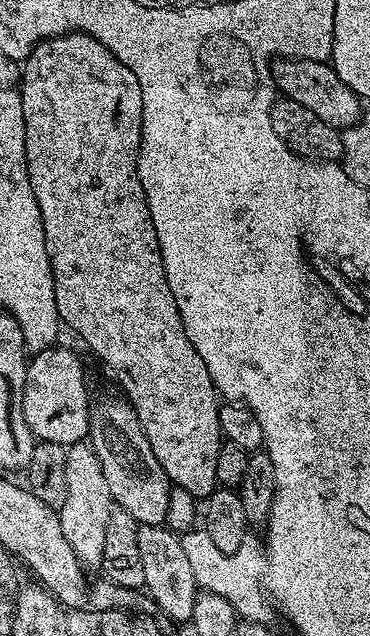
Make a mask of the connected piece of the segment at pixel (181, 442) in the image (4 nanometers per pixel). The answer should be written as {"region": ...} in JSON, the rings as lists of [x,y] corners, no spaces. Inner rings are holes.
{"region":[[[69,32],[65,36],[50,36],[48,40],[42,40],[41,43],[34,46],[28,60],[24,61],[23,71],[19,76],[19,91],[23,98],[27,136],[31,141],[31,147],[25,153],[29,167],[29,181],[39,206],[41,224],[44,226],[44,242],[47,243],[48,258],[52,264],[53,281],[55,282],[55,306],[61,315],[61,323],[68,327],[70,324],[89,343],[90,350],[107,367],[114,368],[116,379],[128,400],[137,400],[137,384],[129,384],[129,376],[125,376],[125,372],[157,372],[157,368],[149,368],[149,364],[173,364],[173,372],[181,372],[181,388],[161,388],[161,392],[177,392],[177,396],[165,396],[165,400],[173,400],[173,412],[161,412],[161,420],[157,420],[157,424],[153,424],[153,416],[140,416],[139,422],[145,420],[142,430],[146,434],[146,442],[150,444],[150,453],[159,462],[159,466],[163,466],[170,485],[187,490],[195,498],[206,498],[212,495],[214,489],[218,487],[216,458],[223,443],[219,414],[217,413],[219,396],[217,392],[209,396],[209,408],[177,408],[177,400],[205,400],[205,396],[201,396],[201,392],[209,392],[213,382],[208,376],[203,359],[199,358],[199,353],[189,342],[181,322],[175,298],[173,298],[173,293],[171,293],[164,274],[158,235],[155,234],[154,223],[151,222],[146,192],[143,190],[142,183],[139,182],[137,160],[142,136],[142,90],[139,88],[138,79],[127,66],[123,66],[123,62],[119,62],[119,58],[115,58],[115,54],[111,54],[111,50],[107,50],[107,46],[103,46],[103,42],[91,38],[86,32]],[[67,232],[81,234],[79,238],[81,252],[76,254],[72,264],[66,268],[64,276],[63,234]],[[133,360],[137,360],[137,364],[141,364],[141,362],[149,362],[149,364],[145,364],[145,368],[137,368],[137,364],[133,364]]]}

